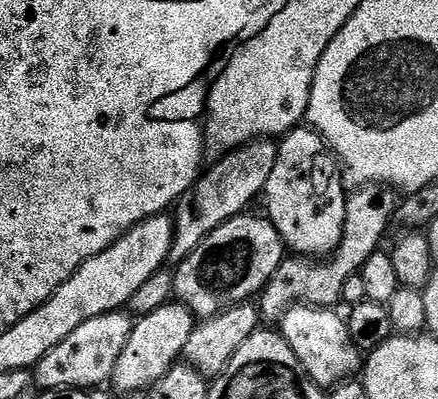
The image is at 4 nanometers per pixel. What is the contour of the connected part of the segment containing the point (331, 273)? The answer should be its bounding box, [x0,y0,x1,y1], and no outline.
[257,185,397,320]

